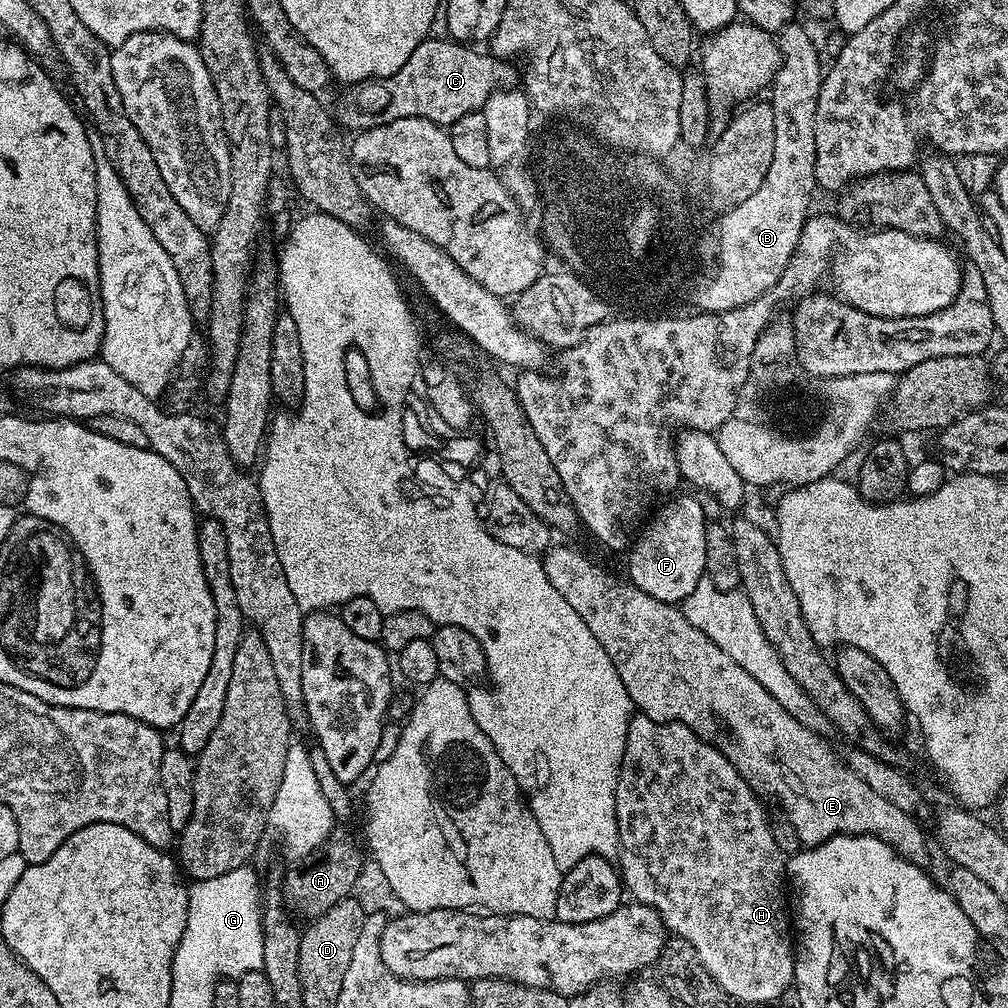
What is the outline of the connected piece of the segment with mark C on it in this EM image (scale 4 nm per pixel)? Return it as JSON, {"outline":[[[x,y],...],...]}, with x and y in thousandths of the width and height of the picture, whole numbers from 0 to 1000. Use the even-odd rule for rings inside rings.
{"outline":[[[447,38],[439,39],[420,40],[415,50],[411,50],[411,54],[403,58],[403,65],[399,65],[399,69],[391,73],[380,75],[377,79],[360,79],[354,83],[344,84],[340,88],[341,92],[333,99],[333,107],[331,103],[333,122],[341,129],[350,127],[350,132],[353,133],[363,131],[371,125],[395,121],[395,117],[423,117],[438,125],[447,125],[450,121],[454,121],[454,117],[458,117],[458,113],[477,110],[480,102],[496,88],[507,87],[513,82],[513,68],[511,71],[505,61],[497,60],[487,54],[475,56],[468,49],[471,47],[463,43],[453,42]]]}

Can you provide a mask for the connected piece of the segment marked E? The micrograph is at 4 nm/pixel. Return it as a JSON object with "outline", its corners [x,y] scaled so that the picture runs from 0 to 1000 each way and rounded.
{"outline":[[[545,543],[538,552],[542,573],[546,573],[546,581],[550,581],[550,585],[554,585],[554,589],[558,589],[562,597],[565,597],[569,609],[573,609],[573,613],[581,617],[581,625],[585,625],[593,633],[597,644],[601,645],[605,656],[613,665],[617,681],[621,681],[621,688],[625,688],[634,709],[658,718],[680,718],[703,736],[711,733],[711,714],[718,721],[718,749],[743,778],[755,778],[774,797],[773,805],[782,813],[784,819],[792,823],[795,838],[814,837],[831,828],[870,829],[892,849],[898,849],[903,855],[914,859],[920,858],[921,833],[917,830],[916,823],[909,818],[910,811],[899,804],[891,804],[887,796],[882,796],[875,792],[875,788],[863,784],[863,780],[859,780],[859,776],[855,776],[851,768],[841,763],[834,751],[832,754],[825,747],[825,742],[816,734],[816,729],[789,714],[751,673],[746,673],[696,625],[687,621],[672,600],[645,593],[645,589],[633,585],[622,574],[610,575],[589,557],[582,556],[571,544],[552,543]]]}

